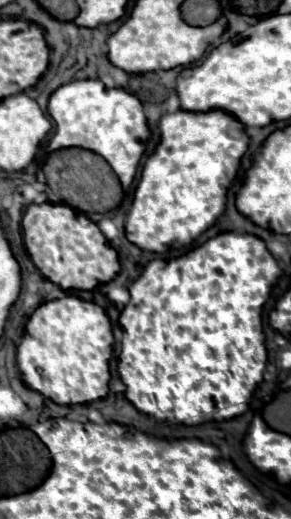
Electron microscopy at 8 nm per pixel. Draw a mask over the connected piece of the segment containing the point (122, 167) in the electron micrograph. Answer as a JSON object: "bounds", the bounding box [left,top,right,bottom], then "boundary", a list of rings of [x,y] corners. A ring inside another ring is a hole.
{"bounds":[46,81,150,189],"boundary":[[[70,81],[50,95],[47,113],[50,113],[54,123],[54,135],[46,147],[48,153],[64,147],[90,149],[110,163],[124,189],[132,185],[140,157],[144,153],[142,141],[150,135],[138,97],[124,89],[108,89],[102,81]]]}

